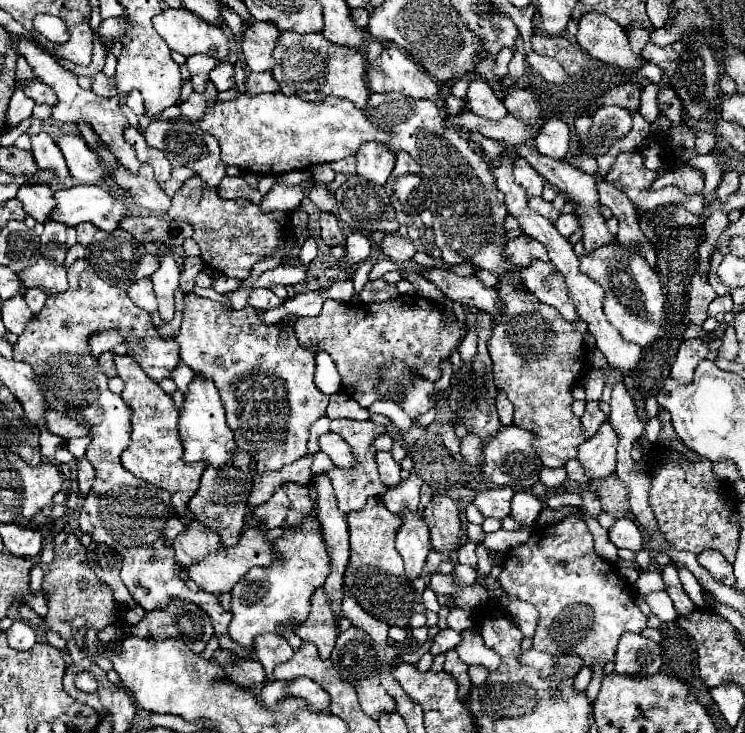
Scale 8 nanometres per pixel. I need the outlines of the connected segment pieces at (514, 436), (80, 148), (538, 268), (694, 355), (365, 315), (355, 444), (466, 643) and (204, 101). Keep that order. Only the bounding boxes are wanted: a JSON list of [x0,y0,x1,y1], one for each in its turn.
[[482,426,542,490],[56,132,104,184],[522,260,580,322],[670,338,710,384],[294,296,466,408],[330,418,386,462],[456,628,500,670],[178,82,216,120]]

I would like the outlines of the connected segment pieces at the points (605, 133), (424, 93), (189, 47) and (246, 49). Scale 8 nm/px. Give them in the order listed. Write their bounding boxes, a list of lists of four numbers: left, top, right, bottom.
[[590,106,632,156],[368,47,438,98],[152,8,228,60],[242,22,280,72]]

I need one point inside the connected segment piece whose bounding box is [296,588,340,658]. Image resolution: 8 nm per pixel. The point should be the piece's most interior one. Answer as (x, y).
(320, 628)

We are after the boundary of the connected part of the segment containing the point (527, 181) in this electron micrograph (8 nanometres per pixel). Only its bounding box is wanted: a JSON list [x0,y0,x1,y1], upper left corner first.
[514,158,544,196]

